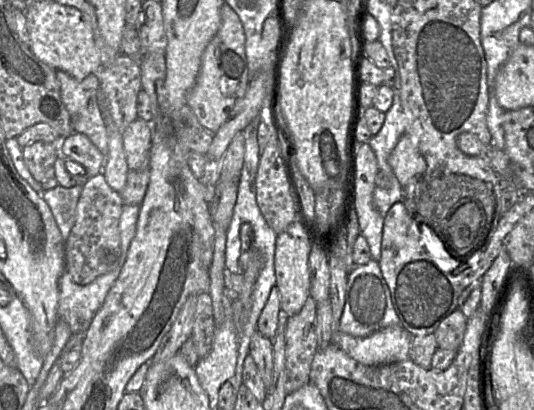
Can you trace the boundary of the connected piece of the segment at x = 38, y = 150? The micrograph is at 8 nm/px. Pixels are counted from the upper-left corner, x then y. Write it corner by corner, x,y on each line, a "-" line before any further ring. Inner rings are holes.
36,141
23,148
23,160
32,177
39,183
54,178
54,163
58,158
54,143

